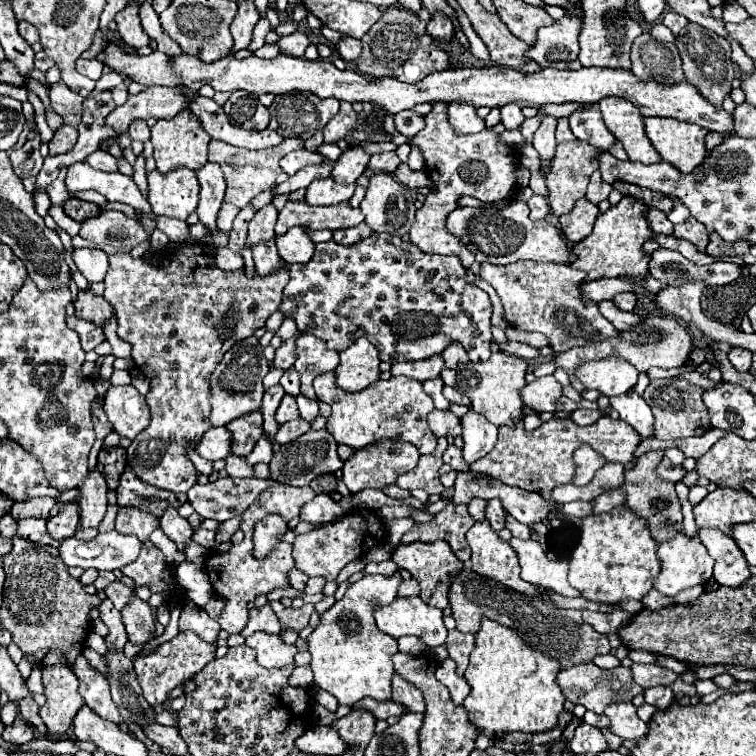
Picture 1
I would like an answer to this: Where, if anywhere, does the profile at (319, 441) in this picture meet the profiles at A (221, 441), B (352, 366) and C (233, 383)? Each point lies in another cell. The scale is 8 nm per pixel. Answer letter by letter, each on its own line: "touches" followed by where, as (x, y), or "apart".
A: apart
B: apart
C: apart

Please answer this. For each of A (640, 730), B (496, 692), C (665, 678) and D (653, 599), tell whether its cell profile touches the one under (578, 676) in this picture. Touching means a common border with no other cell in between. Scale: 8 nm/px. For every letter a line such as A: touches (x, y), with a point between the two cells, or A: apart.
A: touches (610, 704)
B: touches (560, 686)
C: touches (635, 681)
D: apart

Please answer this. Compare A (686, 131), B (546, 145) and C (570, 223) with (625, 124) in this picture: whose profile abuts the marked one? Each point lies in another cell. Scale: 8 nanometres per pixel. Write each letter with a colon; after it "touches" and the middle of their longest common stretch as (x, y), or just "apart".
A: touches (651, 141)
B: apart
C: apart

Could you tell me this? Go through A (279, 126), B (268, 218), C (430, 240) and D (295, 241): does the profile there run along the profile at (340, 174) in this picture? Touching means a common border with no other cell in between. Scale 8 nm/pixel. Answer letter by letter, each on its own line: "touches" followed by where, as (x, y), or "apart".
A: apart
B: apart
C: apart
D: apart

